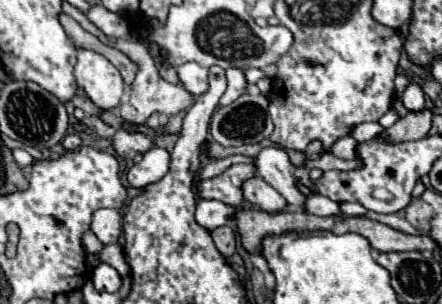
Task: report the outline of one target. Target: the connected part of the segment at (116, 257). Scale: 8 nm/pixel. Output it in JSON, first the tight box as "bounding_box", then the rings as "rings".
{"bounding_box":[99,243,129,278],"rings":[[[117,243],[115,245],[105,245],[103,251],[99,253],[99,259],[109,263],[111,267],[115,267],[122,278],[129,275],[129,267],[127,267],[127,261],[123,257],[123,249]]]}

